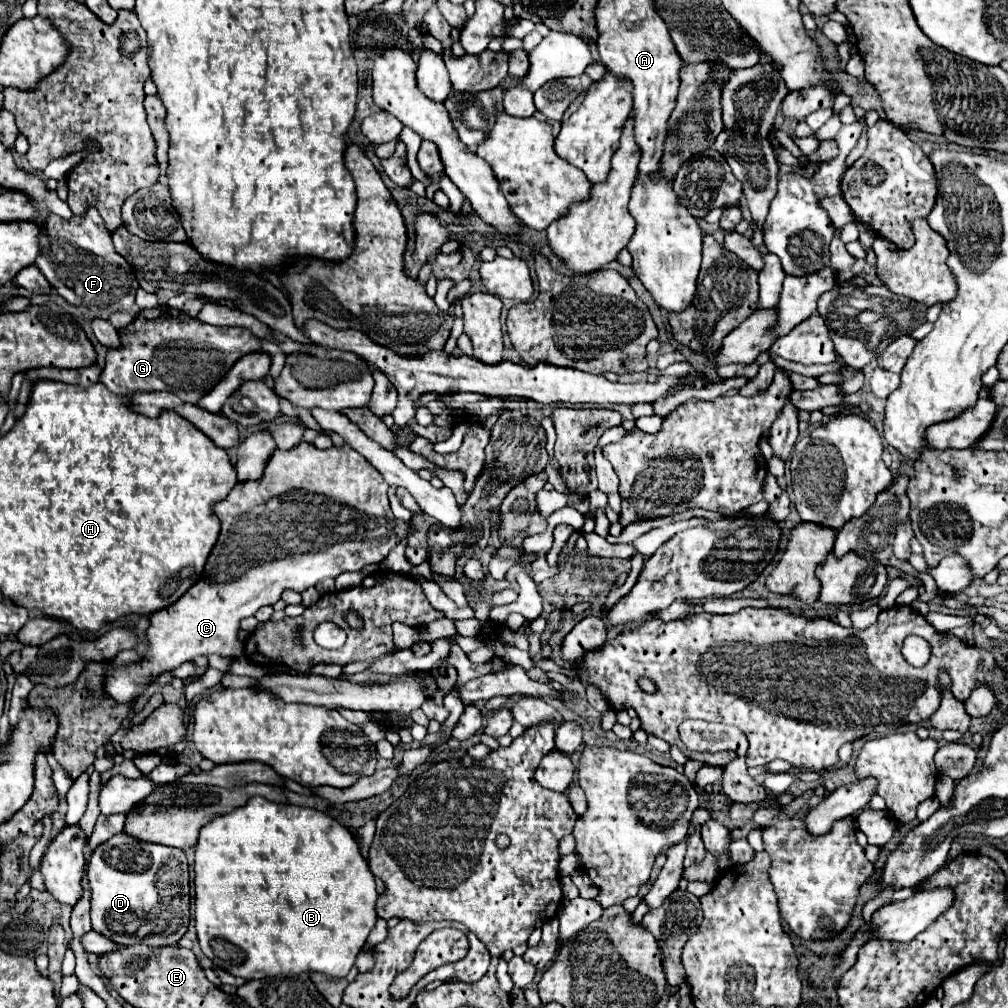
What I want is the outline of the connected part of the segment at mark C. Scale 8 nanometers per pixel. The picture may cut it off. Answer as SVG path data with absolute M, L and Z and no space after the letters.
M298 442L290 450L276 448L264 466L262 478L238 482L234 490L214 506L214 512L220 518L222 530L204 564L202 578L198 578L174 604L152 614L146 632L150 648L140 664L108 670L106 694L116 702L138 698L158 674L174 670L196 656L242 656L244 644L238 640L240 620L254 616L262 606L276 604L284 590L304 592L324 578L336 578L342 572L360 570L372 562L378 564L388 556L396 542L408 536L408 524L392 516L388 484L382 480L380 472L372 464L366 464L366 458L346 444L328 450L318 450L310 442Z

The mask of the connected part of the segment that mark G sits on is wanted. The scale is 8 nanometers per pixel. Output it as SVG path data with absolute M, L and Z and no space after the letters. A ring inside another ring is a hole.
M158 306L152 310L142 310L136 318L118 330L120 346L108 348L106 366L102 370L100 382L110 388L110 392L120 396L166 390L182 398L184 402L196 404L204 394L218 384L218 380L228 372L228 368L246 352L260 350L260 342L248 330L242 332L244 340L234 338L240 326L212 326L196 318L182 314L176 308ZM238 340L238 346L234 342ZM240 348L240 350L236 350Z

